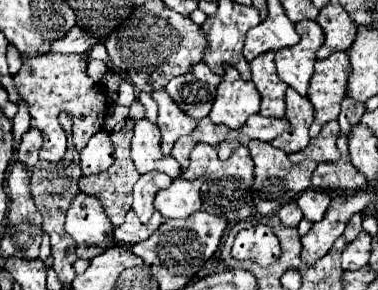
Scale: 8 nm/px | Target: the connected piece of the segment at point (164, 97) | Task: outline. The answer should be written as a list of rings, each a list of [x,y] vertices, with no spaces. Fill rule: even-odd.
[[[159,89],[153,93],[153,99],[159,105],[159,117],[157,117],[157,125],[161,129],[161,151],[163,155],[169,155],[175,141],[183,135],[189,135],[197,121],[191,119],[189,115],[185,115],[173,101],[171,97],[165,93],[165,89]]]

